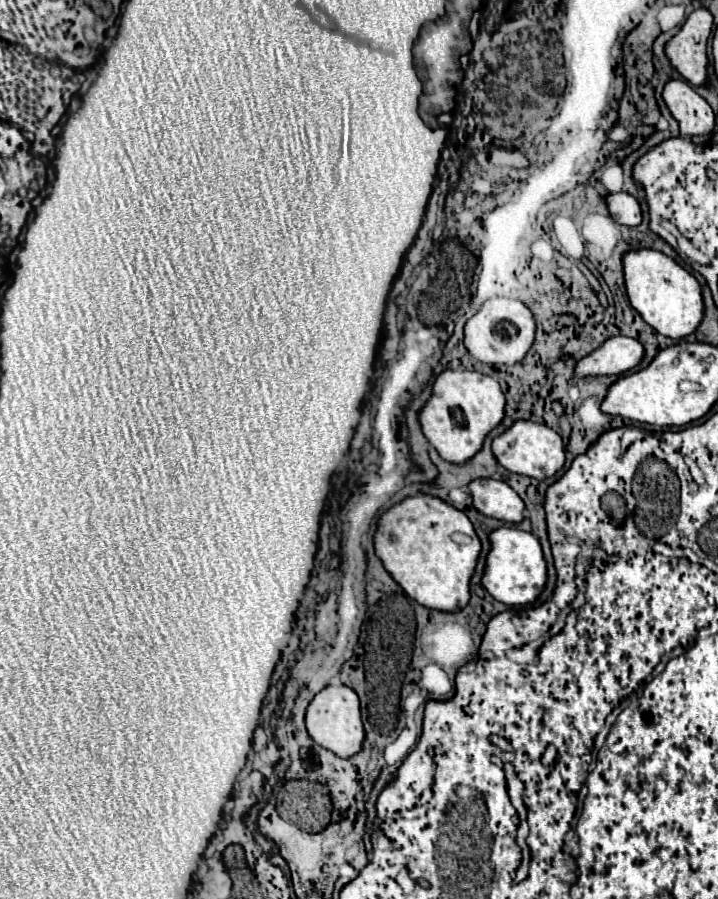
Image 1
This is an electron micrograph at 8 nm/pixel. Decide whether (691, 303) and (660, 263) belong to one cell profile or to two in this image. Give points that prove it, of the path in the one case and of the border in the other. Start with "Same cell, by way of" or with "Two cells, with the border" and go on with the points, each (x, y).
Same cell, by way of (660, 289)

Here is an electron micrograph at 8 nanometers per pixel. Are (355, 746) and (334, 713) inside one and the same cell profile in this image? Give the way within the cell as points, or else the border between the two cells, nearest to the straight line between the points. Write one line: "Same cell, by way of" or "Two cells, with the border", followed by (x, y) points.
Same cell, by way of (340, 729)

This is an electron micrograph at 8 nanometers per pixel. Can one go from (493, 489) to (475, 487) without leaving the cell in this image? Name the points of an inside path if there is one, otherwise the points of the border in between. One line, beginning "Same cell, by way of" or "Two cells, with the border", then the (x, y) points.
Same cell, by way of (484, 491)

